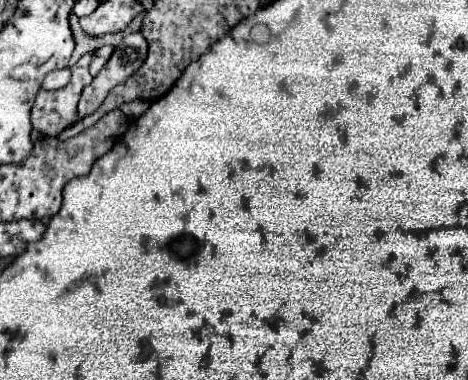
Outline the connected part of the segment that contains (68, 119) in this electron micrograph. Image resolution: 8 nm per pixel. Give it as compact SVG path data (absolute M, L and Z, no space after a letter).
M93 52L79 58L75 66L71 66L71 82L59 90L45 92L41 90L37 94L35 106L31 110L31 124L35 130L39 130L43 136L57 136L71 124L75 124L77 118L77 102L85 86L93 82L93 76L89 74L89 62L93 58Z

